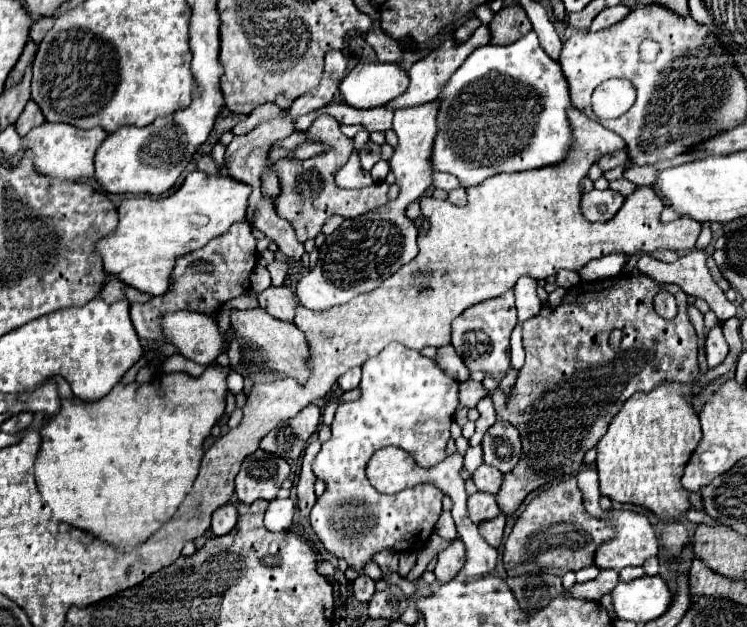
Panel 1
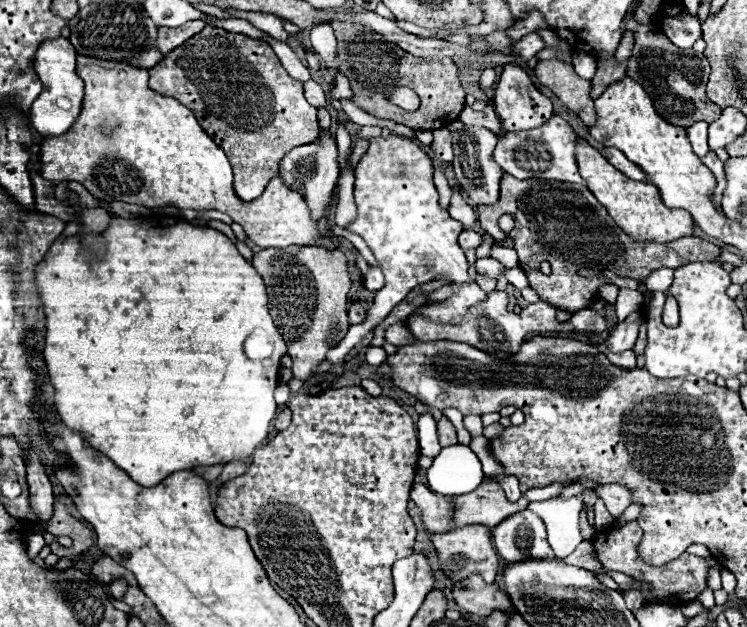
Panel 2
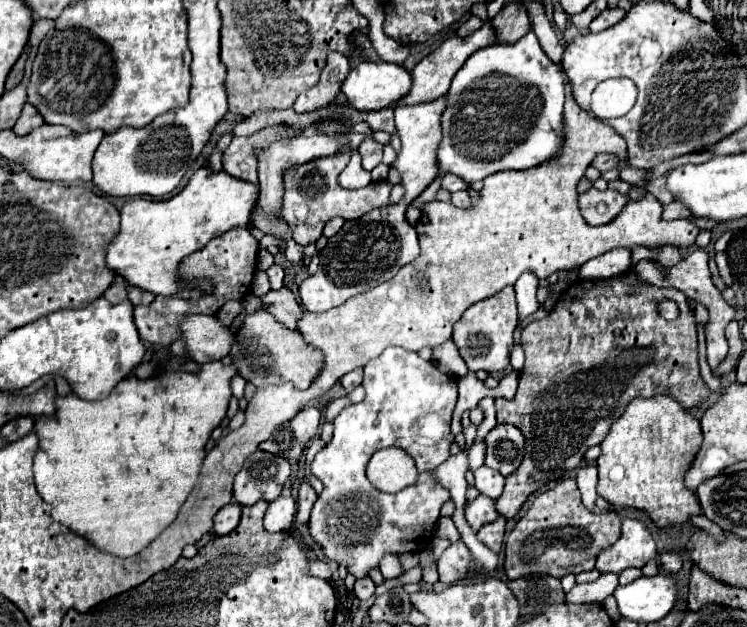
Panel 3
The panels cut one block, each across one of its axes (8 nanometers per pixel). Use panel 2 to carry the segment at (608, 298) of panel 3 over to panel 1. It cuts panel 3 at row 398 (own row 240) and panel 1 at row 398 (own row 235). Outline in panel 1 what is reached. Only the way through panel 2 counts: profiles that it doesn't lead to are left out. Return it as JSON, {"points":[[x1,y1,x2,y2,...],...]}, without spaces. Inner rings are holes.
{"points":[[616,276,596,282,580,282,566,292,562,304,554,308,548,318,536,316,522,324,526,362,518,370,516,384,508,394,500,388,490,392,496,418,510,422,522,438,520,462,504,474,496,496,504,514,512,514,532,490,548,484,550,480,576,474,582,466,584,454,592,450,602,432,606,432,606,424,610,424,614,412,622,406,622,400,630,398,638,390,650,390,662,380,694,382,698,378,698,336,686,316,686,304,688,296,678,284,658,284,648,276],[660,290,674,294,678,300,678,314,672,320,664,320,654,312,652,298],[616,328,620,328,624,336,620,348,612,350,608,346,608,338]]}

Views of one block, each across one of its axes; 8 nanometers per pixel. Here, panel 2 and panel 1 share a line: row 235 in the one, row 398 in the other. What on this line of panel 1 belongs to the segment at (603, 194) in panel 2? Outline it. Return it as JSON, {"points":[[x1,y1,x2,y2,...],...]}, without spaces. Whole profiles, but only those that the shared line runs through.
{"points":[[664,380,650,392,636,392,626,400,620,412,608,424,606,434,598,440,596,468,600,492,622,504,644,506,670,518,684,516,692,508,688,490,682,488,682,468,700,440,698,414,692,408,694,384]]}

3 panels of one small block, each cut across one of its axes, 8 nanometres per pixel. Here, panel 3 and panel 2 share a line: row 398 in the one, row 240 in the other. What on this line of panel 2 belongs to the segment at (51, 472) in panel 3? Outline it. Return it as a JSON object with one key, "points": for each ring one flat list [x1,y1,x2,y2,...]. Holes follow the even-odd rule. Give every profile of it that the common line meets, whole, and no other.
{"points":[[116,214,110,216,108,228,102,232,106,252,104,256,96,256,90,252,78,236,66,236,58,238,52,248,46,254,46,260,36,266,36,290,44,306,46,316,46,342,44,342,44,360,48,366,50,382,54,386,54,400,56,410,62,418,62,422,72,430,78,432,86,444,90,444,94,450,108,456,120,470,124,470,136,484,142,484,144,488,152,488,154,484,160,484,162,478,178,472,178,470,192,470,198,466,214,466,214,464,230,464,236,460,248,460,256,448,260,448,270,432,270,422,276,416,276,402,274,402,274,390,278,386,278,368,280,358,286,354,286,344,282,340,282,334,272,324,268,312,268,294,266,284,262,276,254,270,252,264,248,264,236,246,218,230,214,228,202,228,180,218,167,217,166,226,155,226,151,221,126,220],[264,330,274,342,274,354,264,360,250,360,244,354,244,340,254,332]]}

